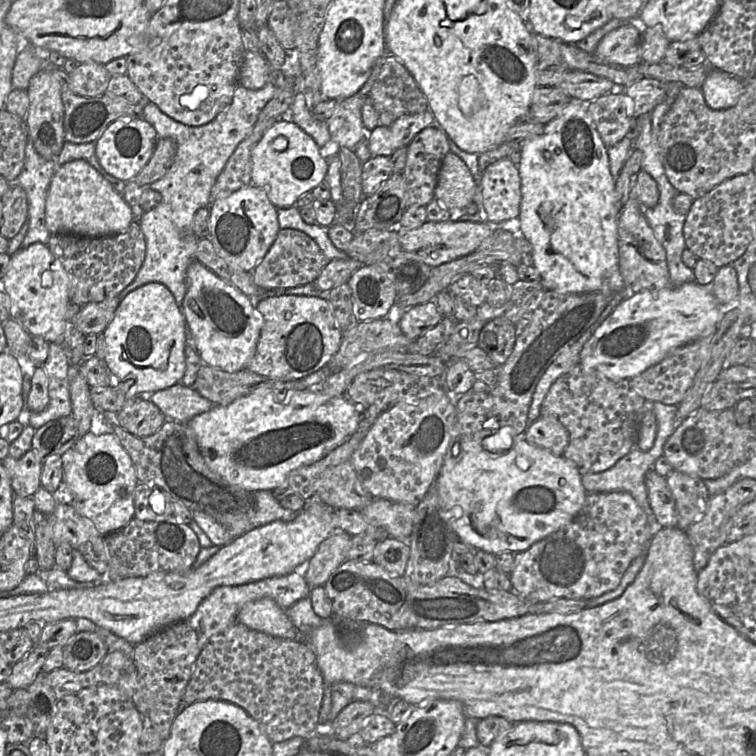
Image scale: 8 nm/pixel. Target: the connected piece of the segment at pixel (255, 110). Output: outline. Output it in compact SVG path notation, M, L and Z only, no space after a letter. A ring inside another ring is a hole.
M271 81L258 90L237 86L231 104L213 121L198 127L171 119L153 103L149 102L143 107L142 119L155 129L159 139L169 138L176 143L176 156L165 176L148 186L162 195L162 201L151 211L144 212L140 220L146 256L135 279L118 294L121 301L144 284L160 282L172 292L178 306L182 305L187 291L186 271L190 263L196 260L199 240L192 229L193 217L200 208L209 208L210 193L217 177L239 143L251 133L261 110L275 91L276 87Z

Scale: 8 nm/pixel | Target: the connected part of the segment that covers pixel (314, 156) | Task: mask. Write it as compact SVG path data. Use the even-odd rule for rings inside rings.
M276 121L252 149L251 185L264 190L277 209L294 206L301 195L324 182L328 161L321 155L320 149L315 140L294 122ZM278 136L284 136L288 141L283 151L276 151L272 147Z

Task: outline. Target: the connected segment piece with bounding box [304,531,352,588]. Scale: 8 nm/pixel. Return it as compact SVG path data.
M335 531L320 543L304 566L304 577L310 588L323 586L332 572L346 560L351 538L344 531Z

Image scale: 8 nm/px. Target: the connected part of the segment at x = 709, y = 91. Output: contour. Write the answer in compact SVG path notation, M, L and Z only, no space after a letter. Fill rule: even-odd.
M712 68L701 87L706 104L713 110L735 106L745 92L743 80Z

